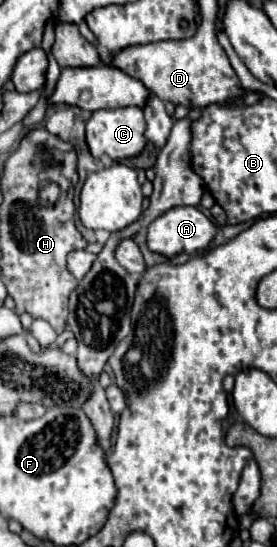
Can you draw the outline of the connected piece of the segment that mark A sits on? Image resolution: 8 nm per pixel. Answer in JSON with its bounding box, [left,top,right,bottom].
[147,206,217,258]

